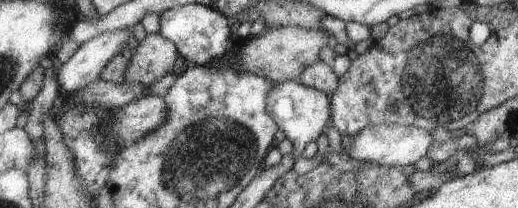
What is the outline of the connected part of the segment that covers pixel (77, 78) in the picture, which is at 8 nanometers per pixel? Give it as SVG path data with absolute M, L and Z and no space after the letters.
M124 28L112 34L104 32L79 44L68 60L58 63L56 82L60 94L74 92L96 81L108 60L121 52L130 34L131 29Z

